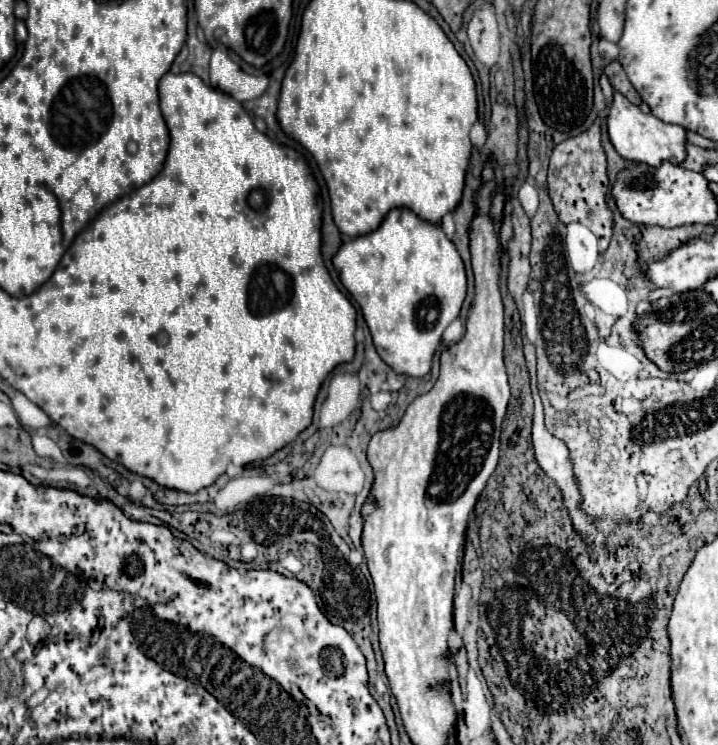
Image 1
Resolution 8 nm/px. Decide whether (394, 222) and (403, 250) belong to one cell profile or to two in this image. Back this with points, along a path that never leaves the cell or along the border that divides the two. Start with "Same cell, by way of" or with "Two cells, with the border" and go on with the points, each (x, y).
Same cell, by way of (404, 236)

